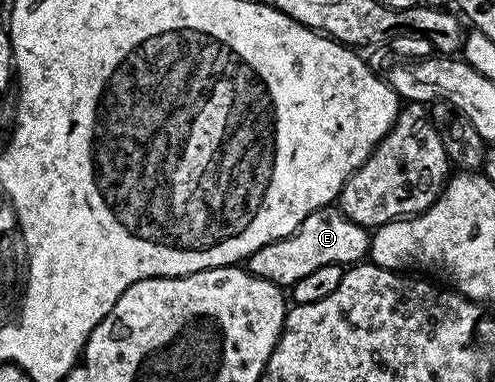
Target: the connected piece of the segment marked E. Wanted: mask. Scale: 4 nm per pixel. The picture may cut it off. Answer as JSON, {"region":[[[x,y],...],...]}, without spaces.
{"region":[[[328,206],[310,212],[305,222],[301,222],[301,226],[297,226],[293,234],[280,240],[271,240],[265,246],[261,246],[261,250],[247,257],[245,267],[252,276],[265,278],[280,286],[290,286],[305,278],[305,274],[313,274],[317,266],[354,266],[368,255],[370,246],[371,236],[368,229],[357,226],[357,222],[345,218],[345,214],[339,211],[338,207]]]}

